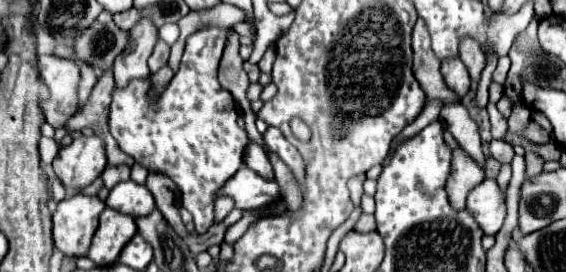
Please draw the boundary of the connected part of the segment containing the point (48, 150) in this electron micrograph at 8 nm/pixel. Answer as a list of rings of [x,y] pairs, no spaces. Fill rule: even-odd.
[[[41,138],[39,142],[39,152],[41,152],[41,164],[43,164],[43,169],[47,172],[49,179],[54,176],[53,172],[53,158],[57,156],[57,142],[55,140],[49,140],[49,138]]]

